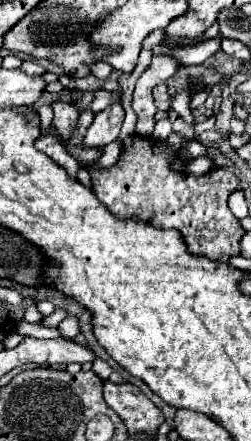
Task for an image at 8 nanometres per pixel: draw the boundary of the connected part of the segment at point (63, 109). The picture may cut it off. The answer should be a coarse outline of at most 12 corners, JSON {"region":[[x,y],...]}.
{"region":[[54,102],[54,128],[68,140],[78,122],[78,108]]}

